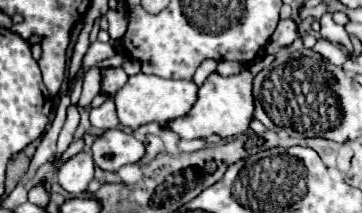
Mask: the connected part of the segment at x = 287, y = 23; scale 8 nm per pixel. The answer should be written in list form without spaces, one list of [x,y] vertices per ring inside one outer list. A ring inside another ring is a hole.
[[[286,18],[280,20],[274,34],[270,36],[270,42],[266,44],[266,54],[276,56],[278,52],[282,52],[284,48],[288,48],[296,38],[298,38],[298,18]]]

